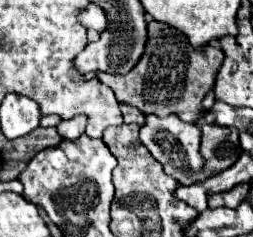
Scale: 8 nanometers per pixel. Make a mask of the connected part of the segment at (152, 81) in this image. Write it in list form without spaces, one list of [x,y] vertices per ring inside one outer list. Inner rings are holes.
[[[158,20],[148,22],[148,42],[144,54],[140,56],[134,70],[124,76],[114,76],[106,72],[96,72],[106,86],[110,86],[120,102],[136,106],[142,114],[178,114],[184,122],[196,122],[202,108],[202,98],[214,86],[218,68],[224,62],[224,52],[216,46],[194,48],[180,30]]]

